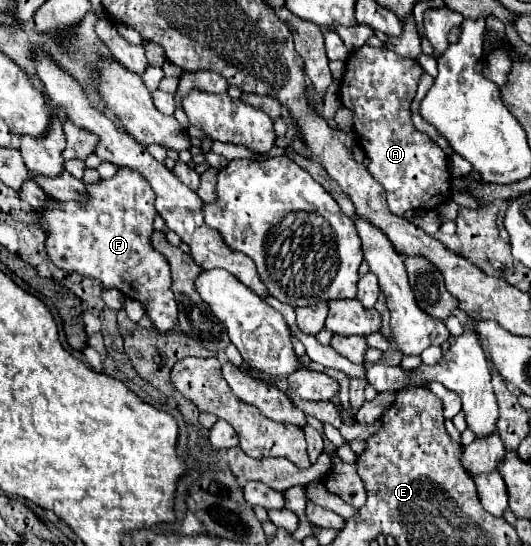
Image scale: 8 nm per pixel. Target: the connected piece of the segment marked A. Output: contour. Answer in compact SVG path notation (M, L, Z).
M364 44L348 56L342 76L340 100L354 112L354 132L370 158L368 172L384 186L388 208L398 216L410 210L436 210L450 196L446 154L426 134L420 134L410 120L410 102L416 96L422 72L412 58Z

